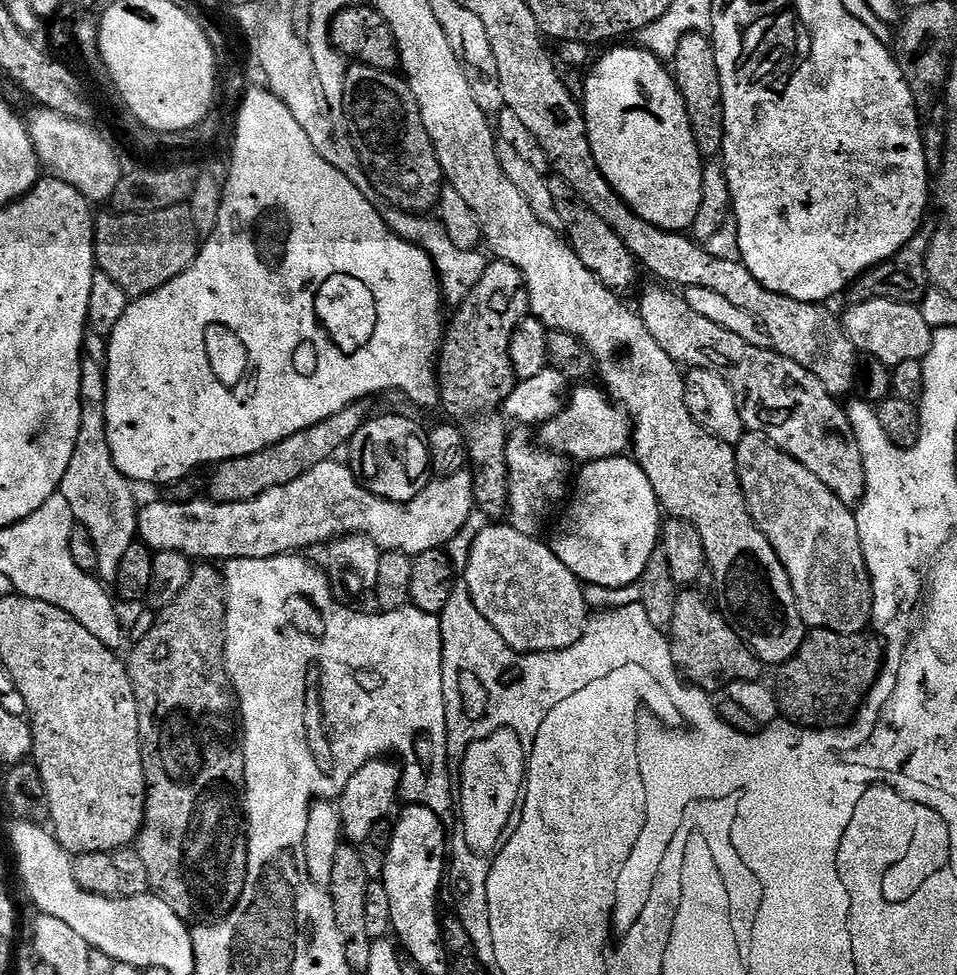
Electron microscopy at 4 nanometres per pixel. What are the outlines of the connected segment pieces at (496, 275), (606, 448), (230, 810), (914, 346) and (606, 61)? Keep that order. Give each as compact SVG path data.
M493 259L488 268L478 278L478 286L470 290L470 294L455 309L452 321L447 321L444 339L438 357L438 383L443 411L448 411L453 421L472 419L466 427L466 443L468 459L477 468L472 472L472 498L479 512L488 517L489 521L500 522L508 514L508 495L510 494L510 478L508 477L508 442L510 439L509 425L500 420L476 420L487 412L492 412L503 405L506 398L516 389L517 379L510 362L510 338L514 338L514 330L518 322L529 315L528 288L524 284L522 274L514 265L505 260Z
M588 386L577 387L580 389L567 397L566 406L560 409L554 419L544 421L539 429L539 443L548 451L558 452L572 462L625 455L630 448L630 421L627 415L599 387L584 387Z
M204 562L193 567L192 577L182 589L182 594L170 602L170 606L159 609L158 615L152 621L152 629L139 637L132 648L132 654L126 658L128 678L131 684L131 697L138 702L138 724L140 734L138 743L142 750L144 777L148 793L144 807L144 827L134 841L134 850L142 858L142 866L146 866L149 889L178 914L178 918L199 926L209 922L219 922L236 907L238 898L244 889L248 873L248 833L246 820L242 815L242 797L244 794L244 779L246 778L246 762L244 761L244 745L241 733L238 731L238 704L234 699L232 679L224 665L224 578L219 567Z
M867 300L861 304L853 303L852 309L842 316L844 332L855 346L857 353L878 358L878 362L895 366L902 362L923 361L932 345L933 325L928 325L928 320L914 304L903 304L902 302L890 302L889 300Z
M620 46L607 49L609 52L593 66L592 73L587 73L584 80L582 107L596 165L620 199L646 222L667 232L687 233L692 227L694 217L698 215L698 206L702 206L705 161L694 142L682 94L665 61L639 46L616 47Z

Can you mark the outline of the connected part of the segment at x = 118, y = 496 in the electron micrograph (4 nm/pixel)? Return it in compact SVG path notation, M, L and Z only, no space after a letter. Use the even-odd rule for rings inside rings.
M85 357L80 367L80 428L70 466L60 483L60 493L74 510L74 521L85 527L93 539L98 554L97 573L104 582L115 581L118 566L126 549L138 540L138 503L132 493L133 485L114 466L106 438L106 386L107 371Z

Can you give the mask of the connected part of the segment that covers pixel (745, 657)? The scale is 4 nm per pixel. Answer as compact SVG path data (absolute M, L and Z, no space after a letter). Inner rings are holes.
M684 590L676 597L674 606L674 622L670 629L670 643L672 646L672 661L676 664L676 670L687 683L694 688L701 688L709 694L723 693L734 682L750 682L760 680L762 665L758 657L749 650L748 643L732 629L728 617L723 612L712 608L707 599L696 590Z

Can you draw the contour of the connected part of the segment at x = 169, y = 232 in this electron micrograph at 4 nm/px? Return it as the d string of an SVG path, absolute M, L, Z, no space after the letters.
M187 207L167 208L157 212L126 212L109 211L109 216L95 217L96 226L96 263L99 271L106 273L130 298L145 296L178 278L196 260L196 253L202 247L201 237L192 221L192 213Z

